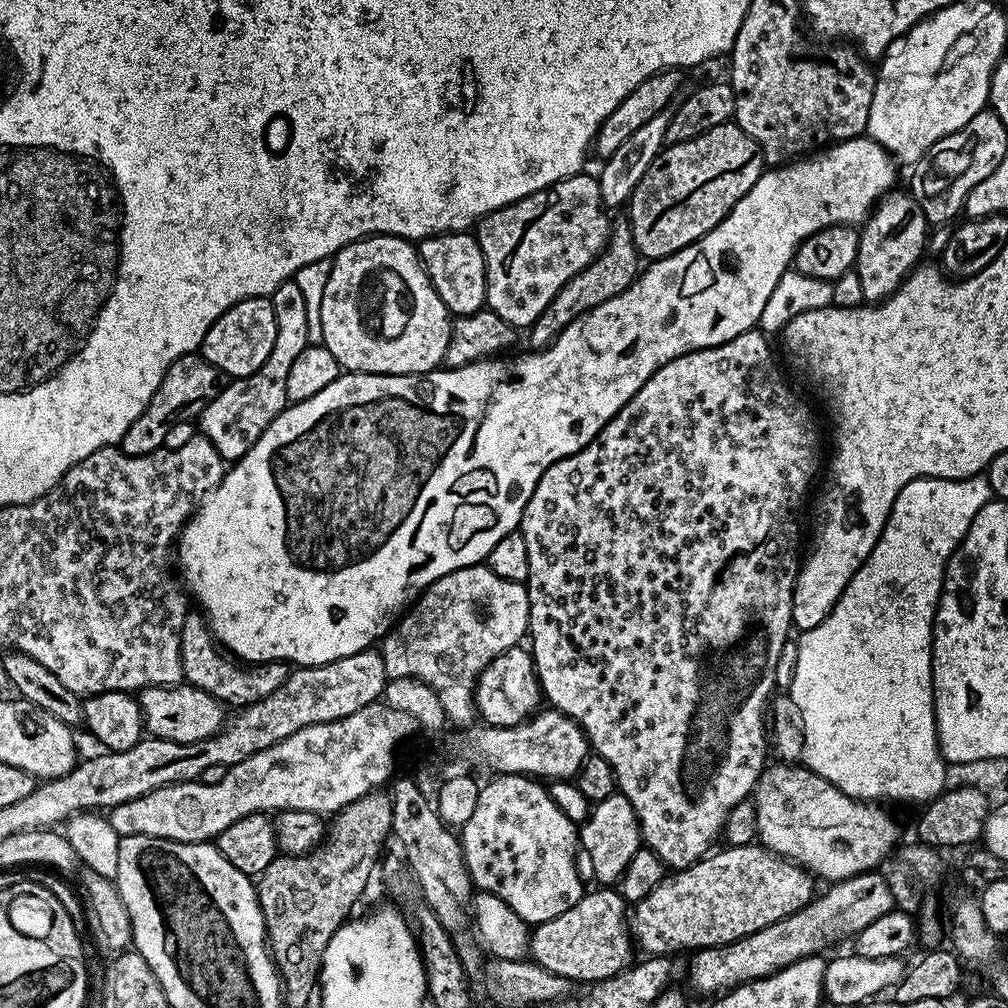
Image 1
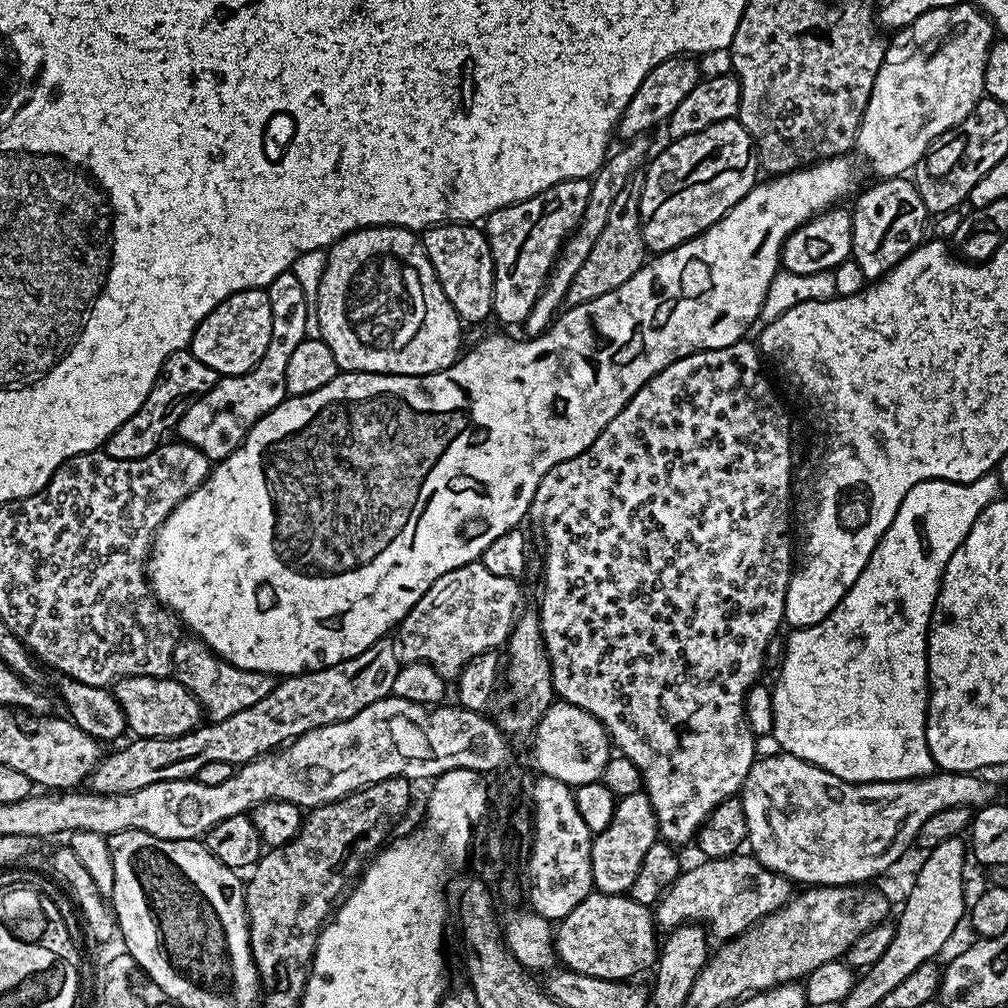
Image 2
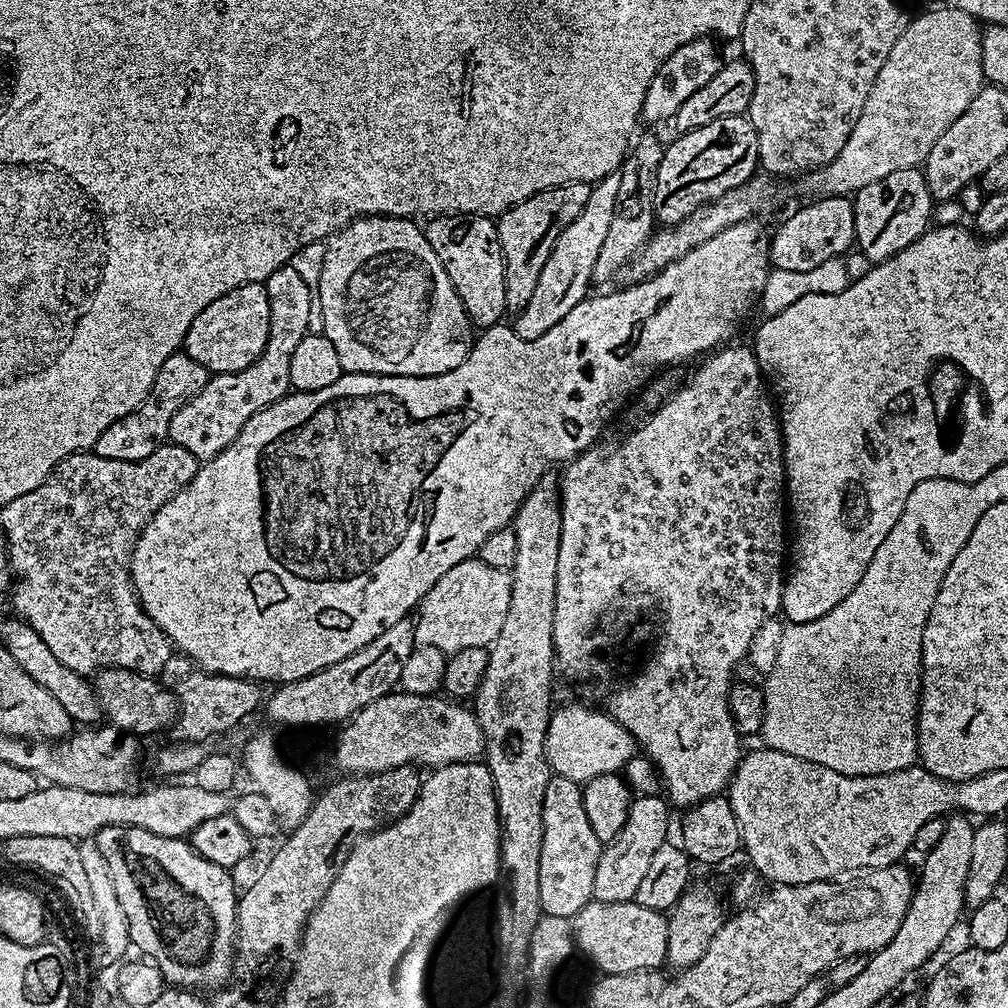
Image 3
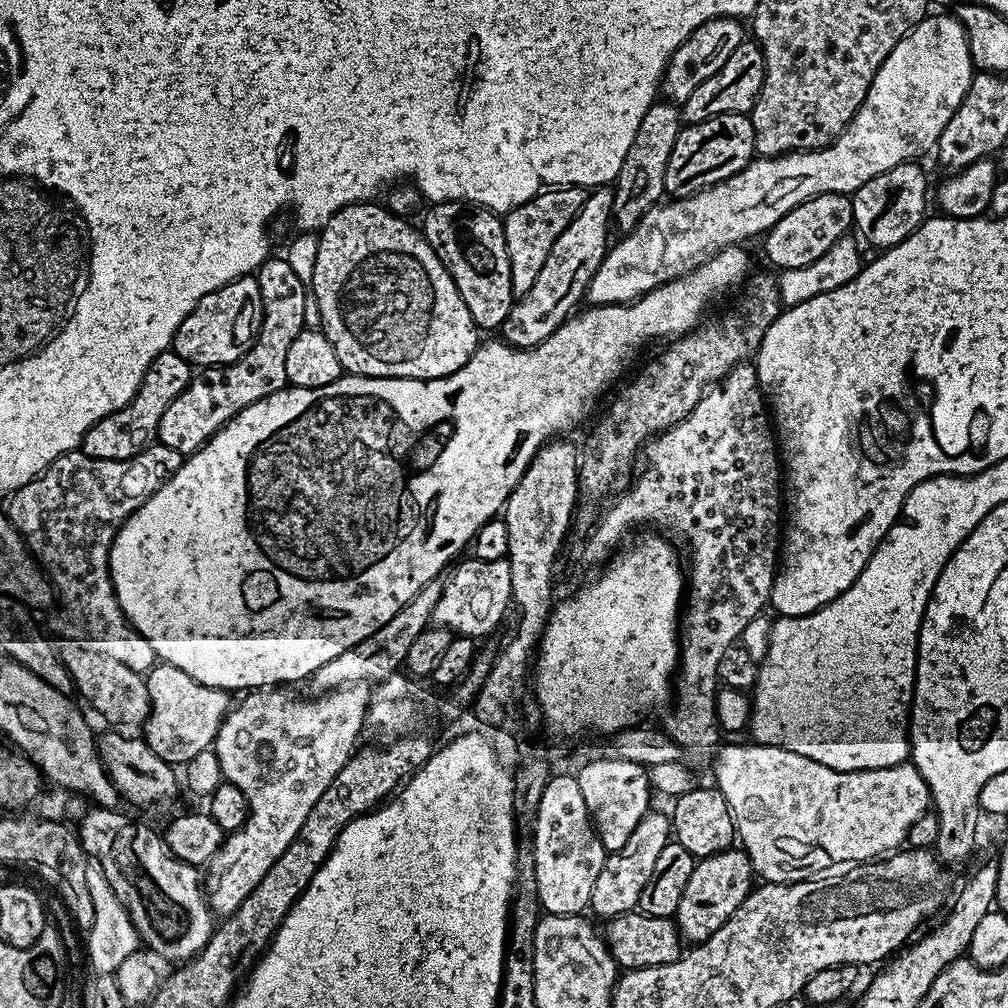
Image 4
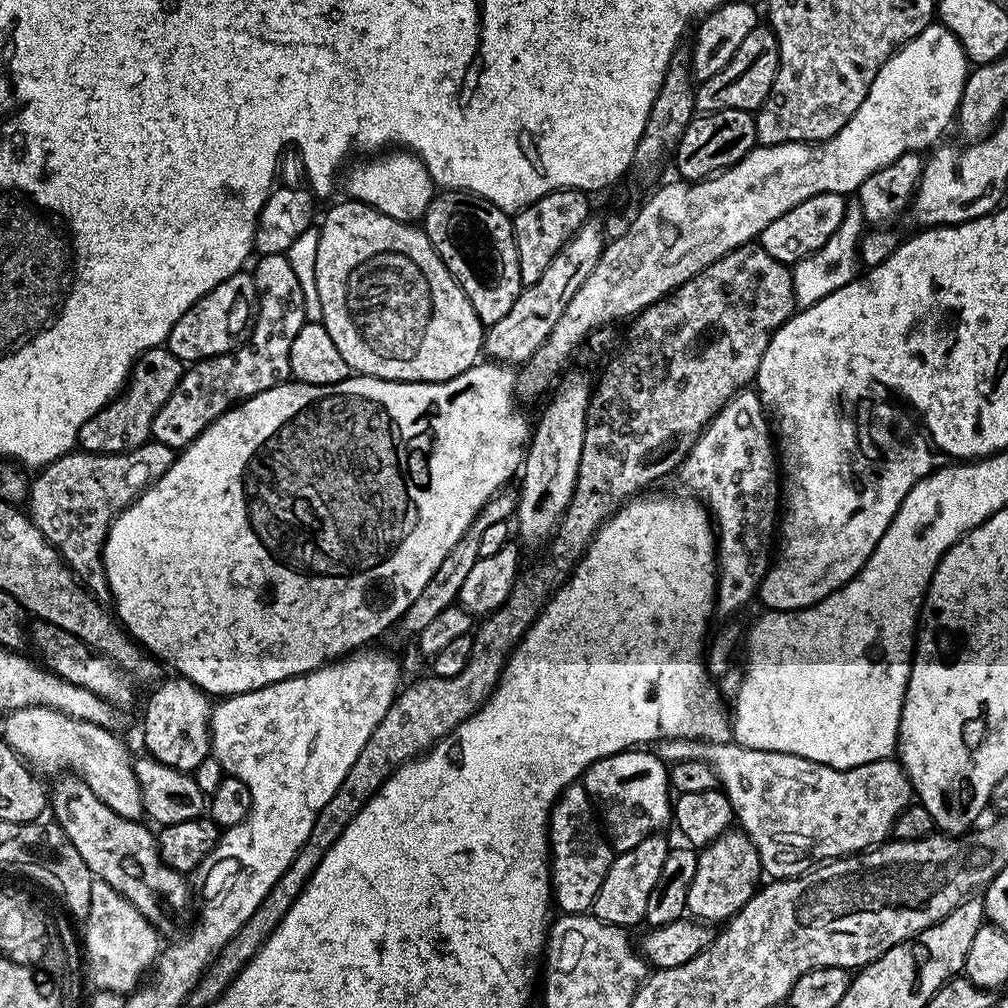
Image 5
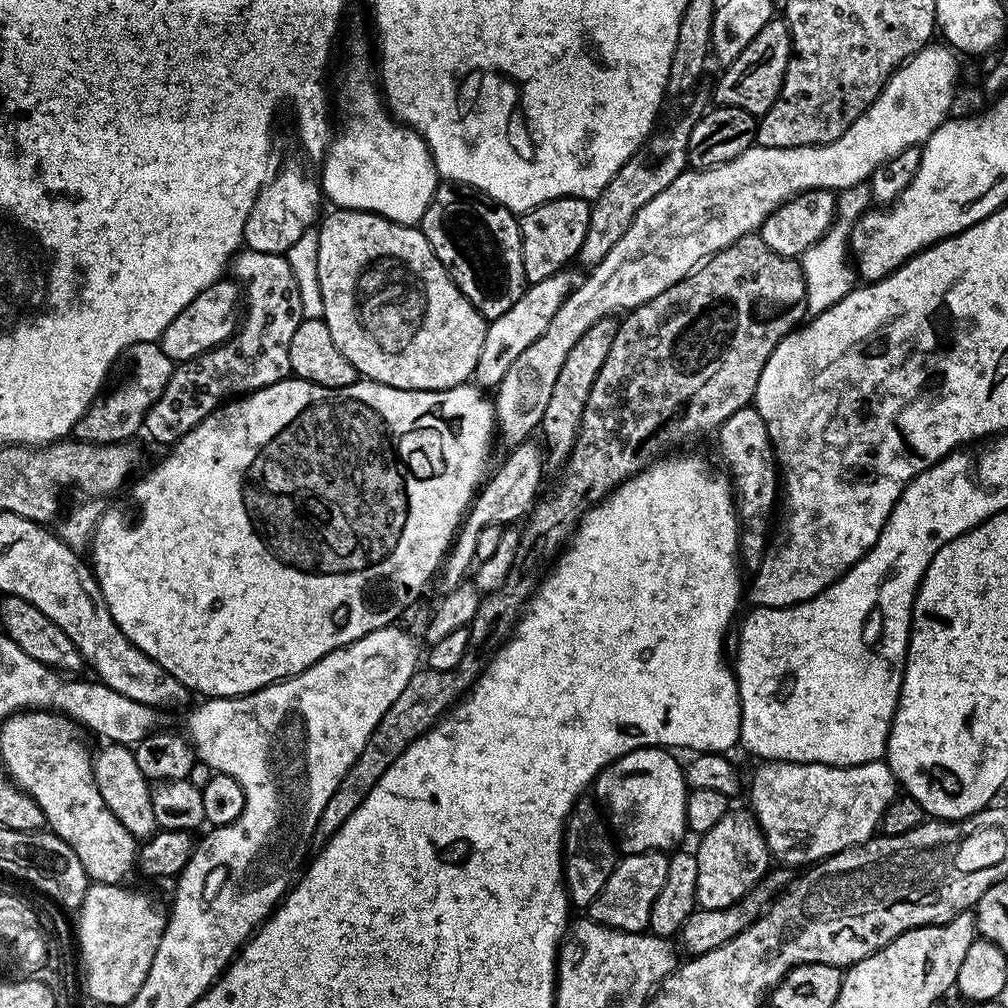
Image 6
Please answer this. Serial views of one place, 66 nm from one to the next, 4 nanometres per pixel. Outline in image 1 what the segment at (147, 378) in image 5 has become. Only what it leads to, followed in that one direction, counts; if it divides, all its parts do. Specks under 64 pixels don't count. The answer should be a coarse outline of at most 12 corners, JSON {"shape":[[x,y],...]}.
{"shape":[[203,356],[178,358],[120,451],[161,451],[175,424],[195,421],[225,383]]}

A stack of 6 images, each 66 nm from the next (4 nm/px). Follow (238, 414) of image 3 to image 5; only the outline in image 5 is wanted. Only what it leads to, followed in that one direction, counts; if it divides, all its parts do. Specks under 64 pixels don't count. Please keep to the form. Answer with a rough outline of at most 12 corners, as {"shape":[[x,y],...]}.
{"shape":[[287,255],[254,268],[258,315],[232,352],[185,367],[151,439],[183,450],[291,377],[306,323]]}

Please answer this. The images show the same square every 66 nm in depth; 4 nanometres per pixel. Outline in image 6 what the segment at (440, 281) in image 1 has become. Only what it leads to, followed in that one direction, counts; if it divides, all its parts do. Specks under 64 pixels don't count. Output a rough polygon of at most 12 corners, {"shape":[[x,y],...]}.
{"shape":[[441,183],[422,231],[485,321],[526,281],[517,213]]}

